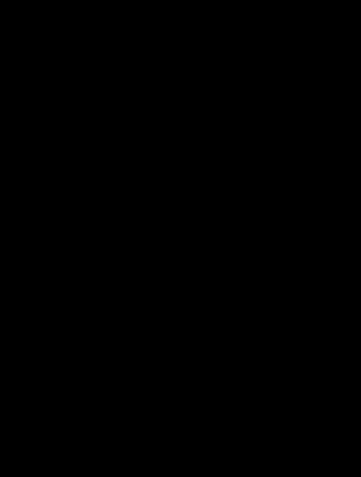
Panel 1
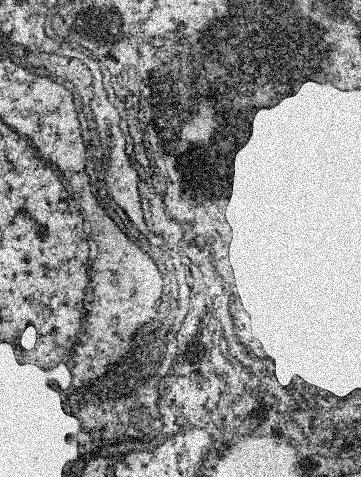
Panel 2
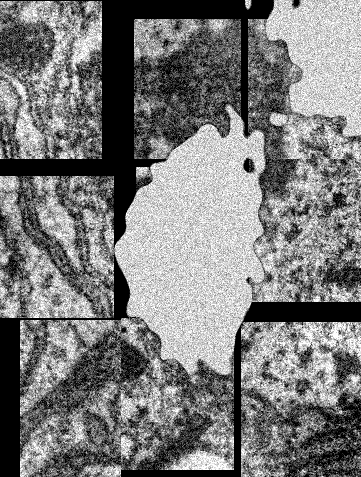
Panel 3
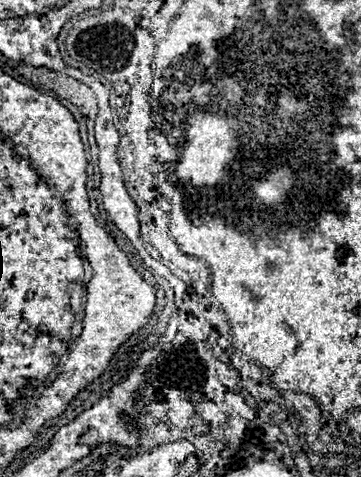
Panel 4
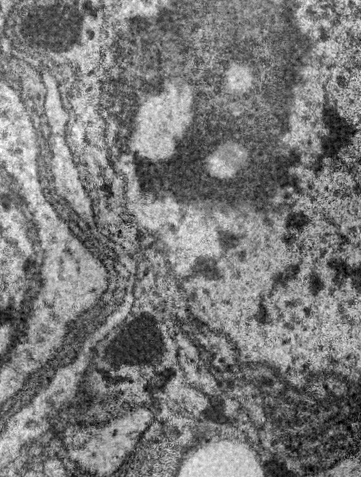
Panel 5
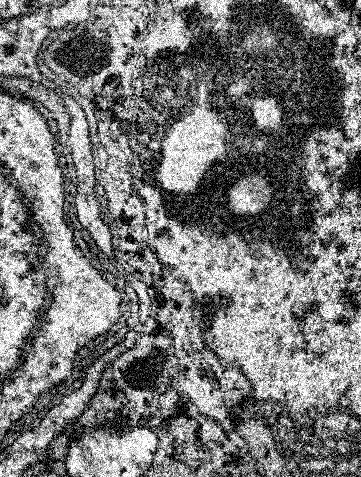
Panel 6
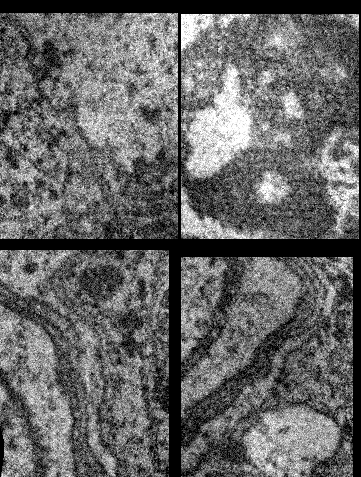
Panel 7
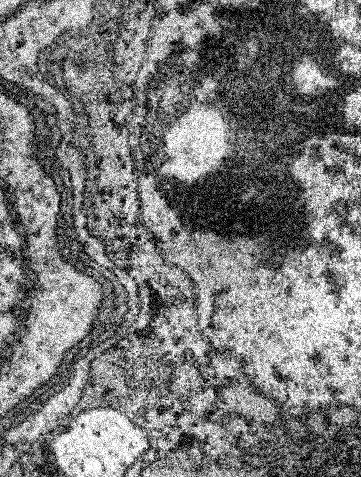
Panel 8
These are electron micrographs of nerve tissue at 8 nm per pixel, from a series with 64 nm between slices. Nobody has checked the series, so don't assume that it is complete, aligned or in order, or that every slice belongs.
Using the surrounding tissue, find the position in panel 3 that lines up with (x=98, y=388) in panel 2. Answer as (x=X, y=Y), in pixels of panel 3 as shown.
(x=60, y=408)

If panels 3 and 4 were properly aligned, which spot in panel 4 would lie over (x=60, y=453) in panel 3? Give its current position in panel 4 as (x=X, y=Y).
(x=95, y=453)

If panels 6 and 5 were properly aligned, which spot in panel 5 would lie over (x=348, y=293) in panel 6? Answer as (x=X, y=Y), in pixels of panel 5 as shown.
(x=329, y=253)

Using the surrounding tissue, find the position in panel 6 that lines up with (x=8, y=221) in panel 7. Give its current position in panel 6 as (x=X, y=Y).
(x=178, y=471)

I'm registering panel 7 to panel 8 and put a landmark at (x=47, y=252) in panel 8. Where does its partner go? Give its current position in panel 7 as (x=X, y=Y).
(x=57, y=473)

